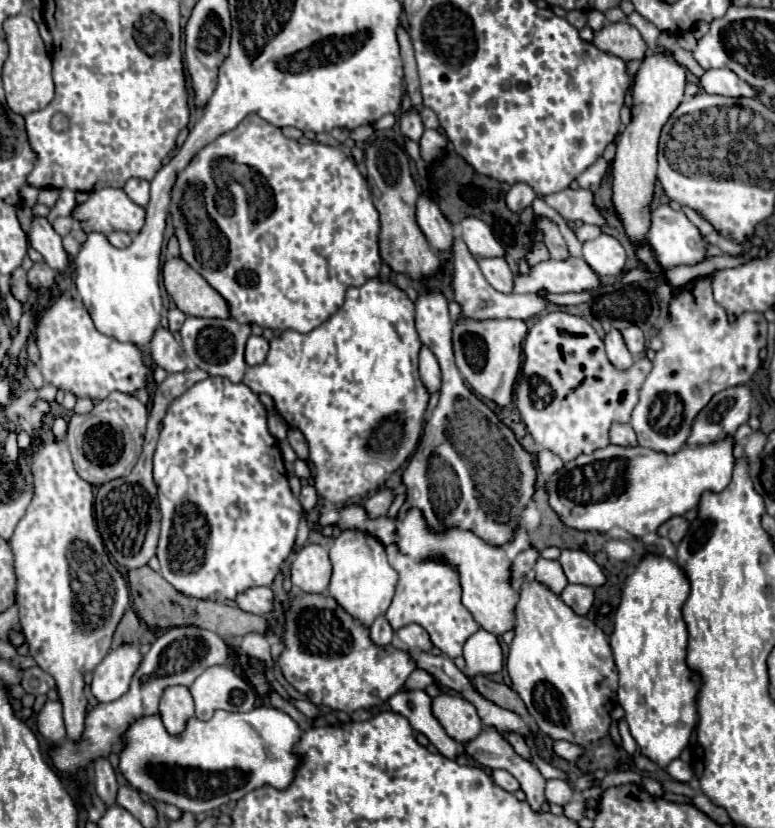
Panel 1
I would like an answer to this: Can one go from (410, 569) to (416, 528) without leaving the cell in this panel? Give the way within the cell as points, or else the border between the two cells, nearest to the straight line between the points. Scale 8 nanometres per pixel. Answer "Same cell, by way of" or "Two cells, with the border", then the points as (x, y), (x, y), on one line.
Two cells, with the border (386, 547), (389, 544), (397, 543), (399, 550), (403, 554), (412, 556), (414, 559), (420, 561), (441, 559), (444, 563), (449, 563), (451, 566)

